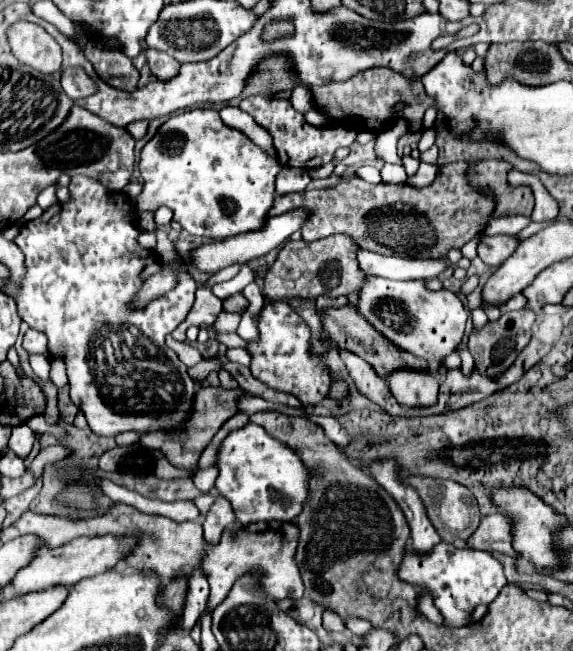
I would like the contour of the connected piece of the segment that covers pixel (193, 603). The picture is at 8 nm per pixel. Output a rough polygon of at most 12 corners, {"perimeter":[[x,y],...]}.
{"perimeter":[[192,570],[182,610],[190,630],[206,608],[208,588],[204,574]]}

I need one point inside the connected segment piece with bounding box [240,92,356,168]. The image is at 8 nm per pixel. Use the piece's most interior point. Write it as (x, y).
(298, 144)

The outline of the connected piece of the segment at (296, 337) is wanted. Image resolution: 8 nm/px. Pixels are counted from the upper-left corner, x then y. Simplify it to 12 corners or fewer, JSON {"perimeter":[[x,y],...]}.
{"perimeter":[[288,306],[262,308],[250,372],[306,406],[330,370],[308,350],[310,328]]}

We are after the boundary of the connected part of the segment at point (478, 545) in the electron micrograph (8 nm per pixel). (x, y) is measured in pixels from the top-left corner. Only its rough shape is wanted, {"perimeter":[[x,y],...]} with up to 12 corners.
{"perimeter":[[482,518],[468,548],[516,558],[512,518]]}

